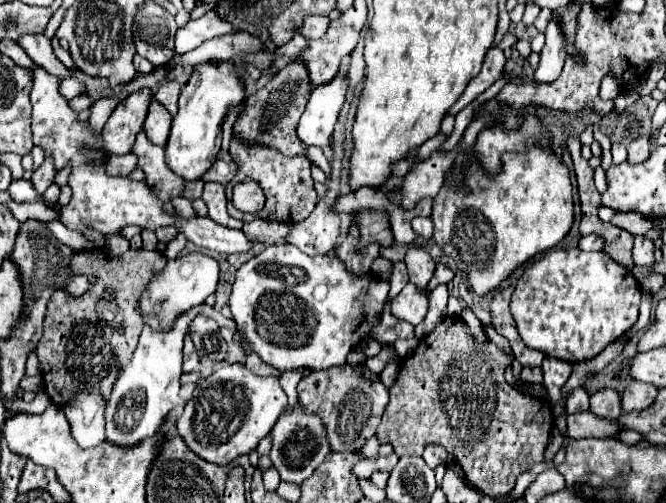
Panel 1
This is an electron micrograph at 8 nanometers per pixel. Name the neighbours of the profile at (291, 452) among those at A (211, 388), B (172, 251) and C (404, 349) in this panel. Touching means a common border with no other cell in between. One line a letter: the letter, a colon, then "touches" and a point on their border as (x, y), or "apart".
A: touches (275, 422)
B: apart
C: apart

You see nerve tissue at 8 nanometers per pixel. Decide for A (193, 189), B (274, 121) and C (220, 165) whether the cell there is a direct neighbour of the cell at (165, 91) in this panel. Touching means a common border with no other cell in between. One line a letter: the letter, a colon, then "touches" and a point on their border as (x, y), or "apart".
A: apart
B: apart
C: apart

